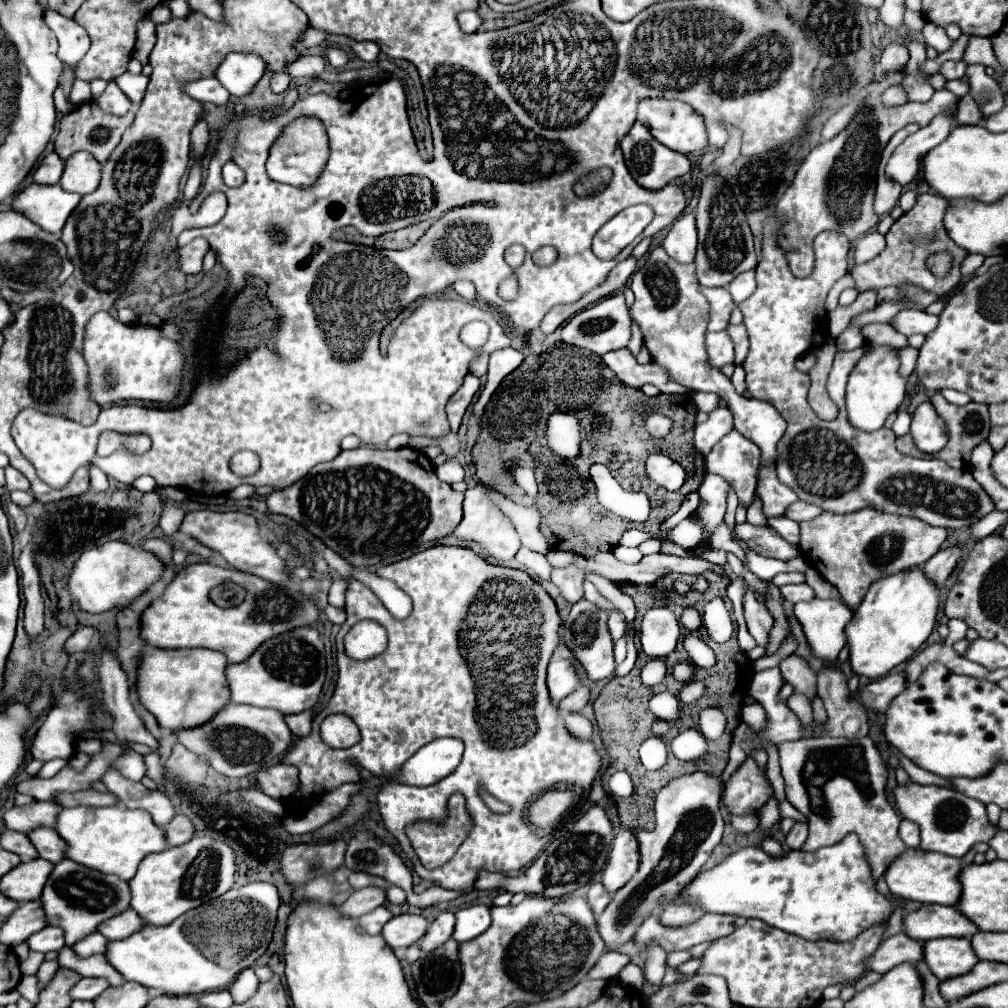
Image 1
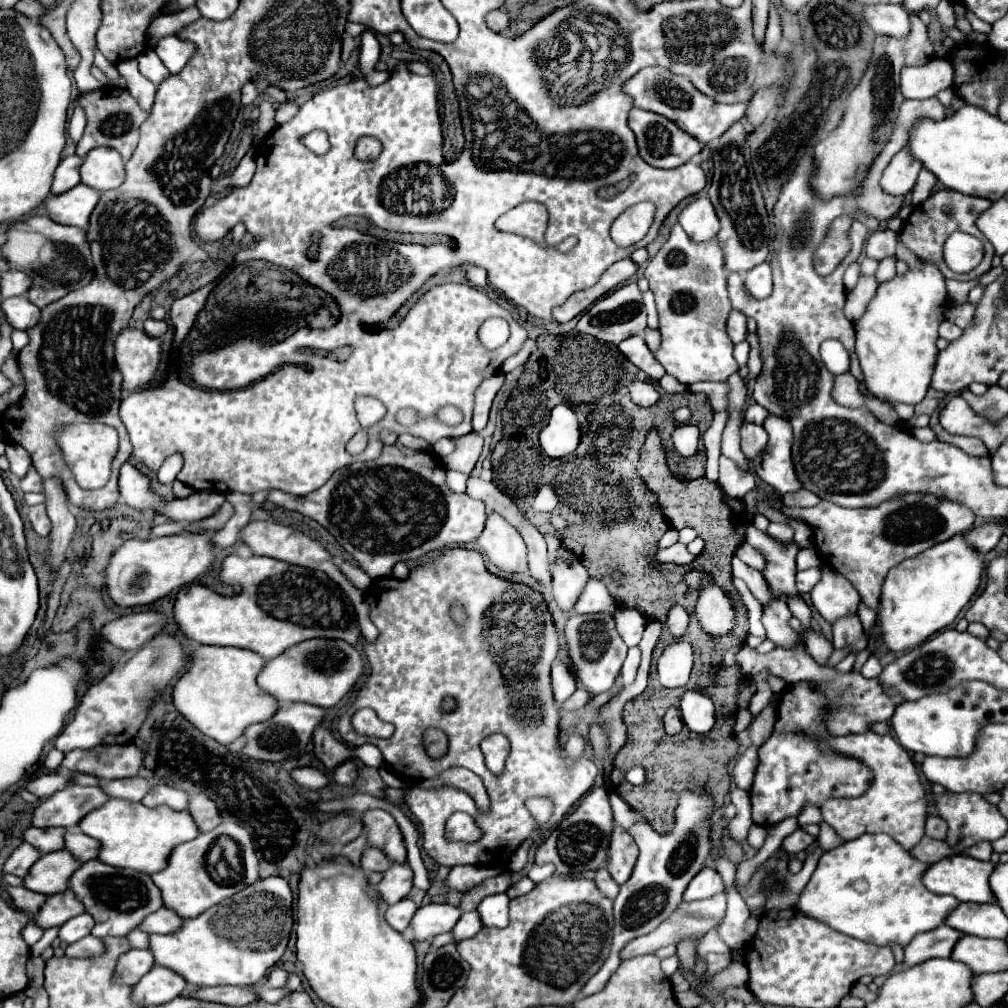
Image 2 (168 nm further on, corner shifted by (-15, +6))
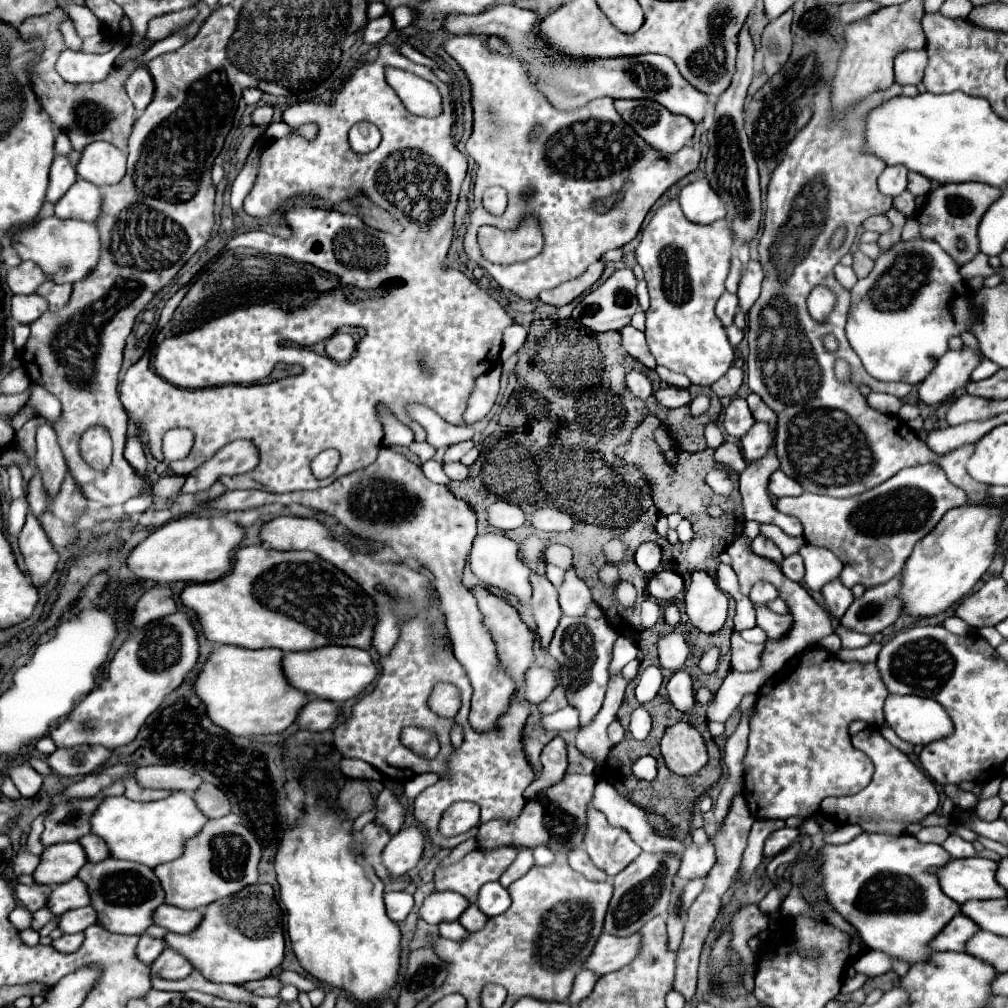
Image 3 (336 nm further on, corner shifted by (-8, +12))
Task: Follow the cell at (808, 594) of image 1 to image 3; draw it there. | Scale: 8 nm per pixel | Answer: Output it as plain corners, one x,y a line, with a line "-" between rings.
788,555
780,561
780,571
790,579
790,581
802,581
804,579
804,565
800,561
800,555

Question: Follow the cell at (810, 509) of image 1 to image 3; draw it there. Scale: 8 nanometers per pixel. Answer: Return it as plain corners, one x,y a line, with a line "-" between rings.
780,469
772,473
768,491
770,491
774,497
788,497
788,495
794,497
794,495
804,493
804,489
800,487
800,483
796,483
792,477
786,477

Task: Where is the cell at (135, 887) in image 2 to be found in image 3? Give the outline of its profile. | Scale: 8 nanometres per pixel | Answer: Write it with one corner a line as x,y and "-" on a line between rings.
110,857
100,865
96,863
84,865
84,869
80,869
78,875
86,881
90,889
92,907
96,909
98,923
104,925
104,929
124,935
144,935
146,929
154,925
152,913
164,903
166,893
152,867

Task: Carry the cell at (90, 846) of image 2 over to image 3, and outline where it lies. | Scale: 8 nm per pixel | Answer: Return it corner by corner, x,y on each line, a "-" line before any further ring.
94,833
84,835
84,837
80,839
80,845
84,847
84,851
88,853
88,859
90,859
92,863
100,863
100,861
104,861
104,859
110,857
108,845
106,845
98,835
94,835

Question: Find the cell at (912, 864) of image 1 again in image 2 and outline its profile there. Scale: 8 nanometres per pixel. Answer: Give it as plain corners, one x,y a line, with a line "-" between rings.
949,855
929,865
921,875
921,883
939,895
953,895
957,901
989,903
995,901
989,889
989,875
993,871
991,861
979,861
969,855

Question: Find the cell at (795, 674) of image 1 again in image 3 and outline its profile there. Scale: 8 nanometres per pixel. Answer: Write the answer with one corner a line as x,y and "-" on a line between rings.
766,581
754,583
754,587
752,587
752,591
750,591
750,599
752,599
754,603
768,603
768,601
772,601
772,599
776,599
776,597
778,597
776,587
774,587
772,583
766,583

